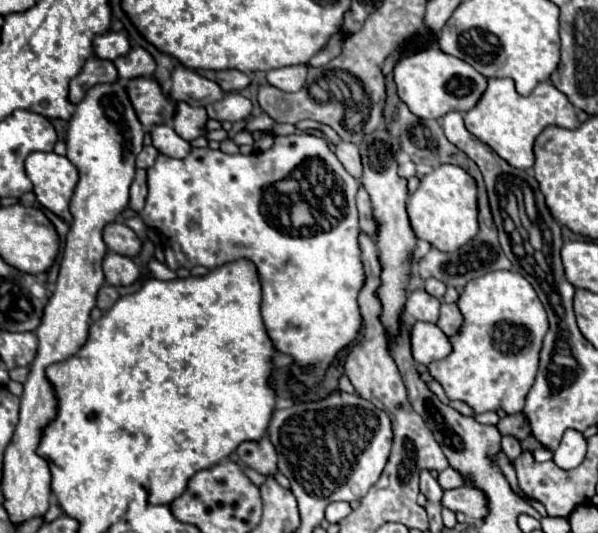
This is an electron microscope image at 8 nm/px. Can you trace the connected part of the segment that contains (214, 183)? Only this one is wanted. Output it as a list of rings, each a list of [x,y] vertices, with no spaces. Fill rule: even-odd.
[[[306,133],[276,137],[268,151],[252,155],[226,155],[210,147],[192,149],[184,159],[160,155],[148,169],[148,197],[142,219],[160,233],[170,269],[192,269],[196,265],[216,269],[236,259],[248,259],[256,265],[262,283],[262,319],[266,333],[274,349],[290,355],[294,361],[288,381],[294,399],[322,381],[338,351],[350,345],[362,327],[358,291],[364,283],[364,269],[356,243],[360,233],[356,211],[358,187],[360,183],[342,167],[328,149],[328,143]],[[296,167],[298,181],[292,175]]]

